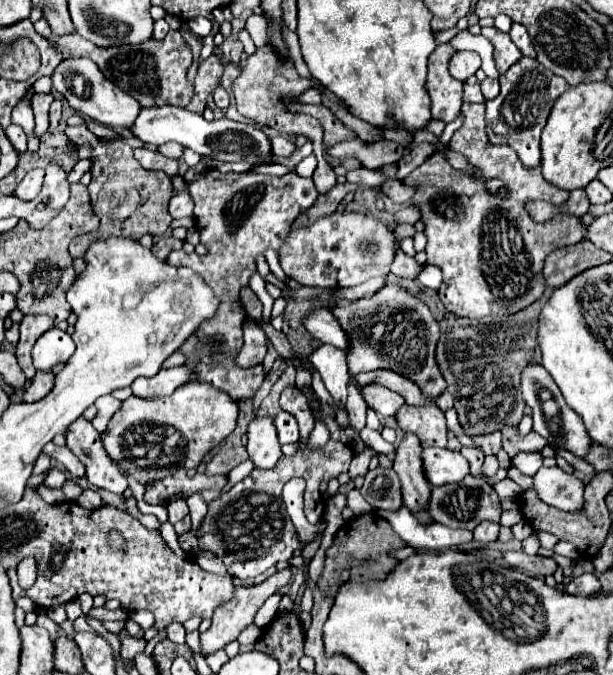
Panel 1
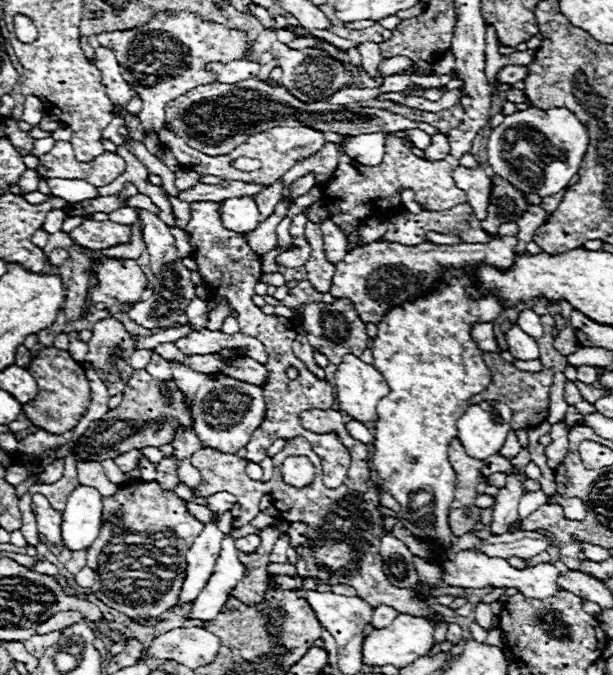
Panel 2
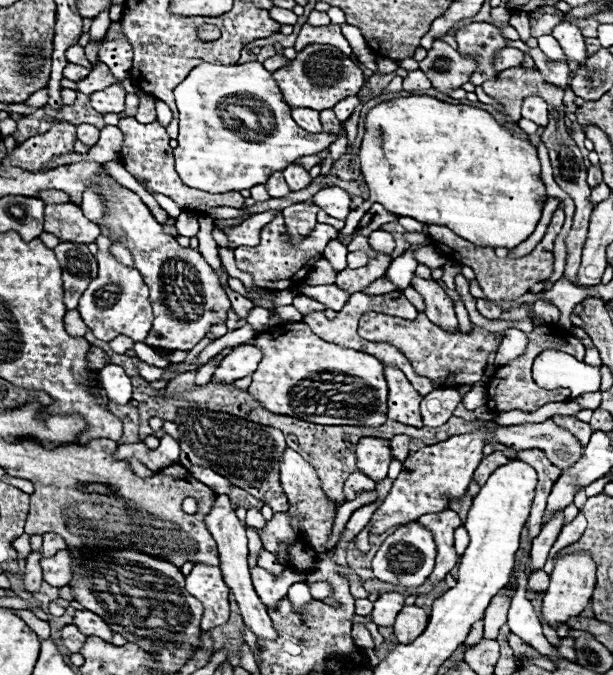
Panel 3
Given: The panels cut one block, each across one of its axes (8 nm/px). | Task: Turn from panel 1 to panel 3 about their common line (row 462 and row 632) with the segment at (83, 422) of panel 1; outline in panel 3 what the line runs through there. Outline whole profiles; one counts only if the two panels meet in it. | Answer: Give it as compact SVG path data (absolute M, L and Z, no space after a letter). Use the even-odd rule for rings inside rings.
M78 610L76 616L74 616L74 624L76 624L86 636L98 636L98 638L102 638L102 640L106 640L106 642L112 640L112 634L114 634L114 632L110 632L110 626L108 626L98 614L94 614L94 612L90 612L90 610Z

